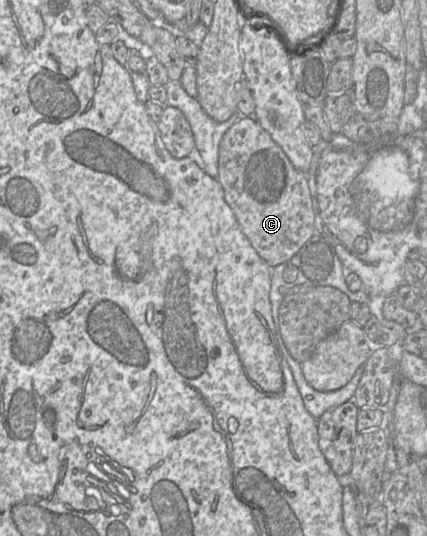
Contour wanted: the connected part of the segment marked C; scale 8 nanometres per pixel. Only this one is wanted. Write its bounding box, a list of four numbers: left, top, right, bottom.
[215,117,317,268]

